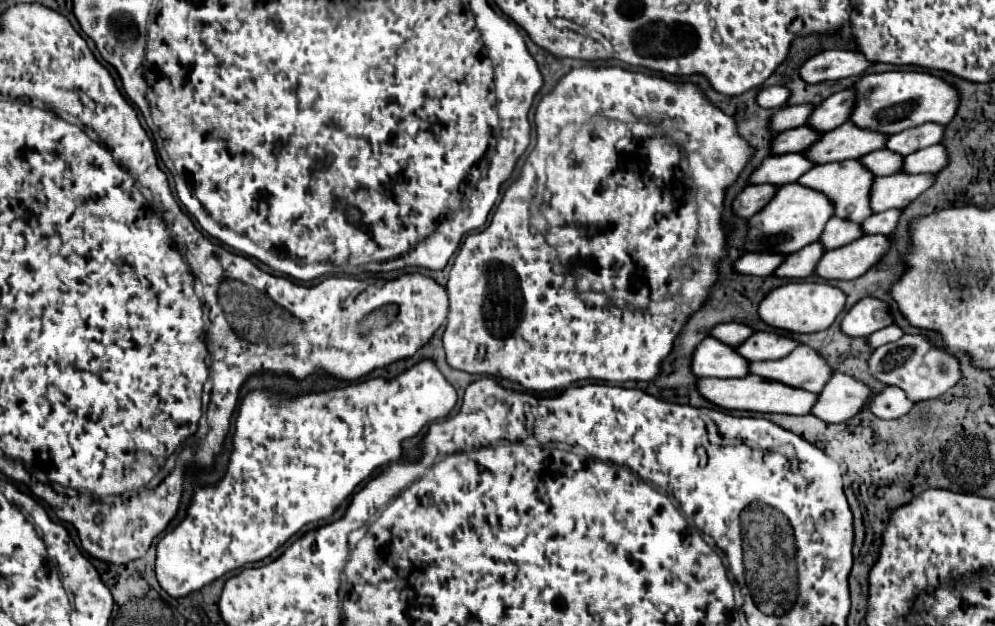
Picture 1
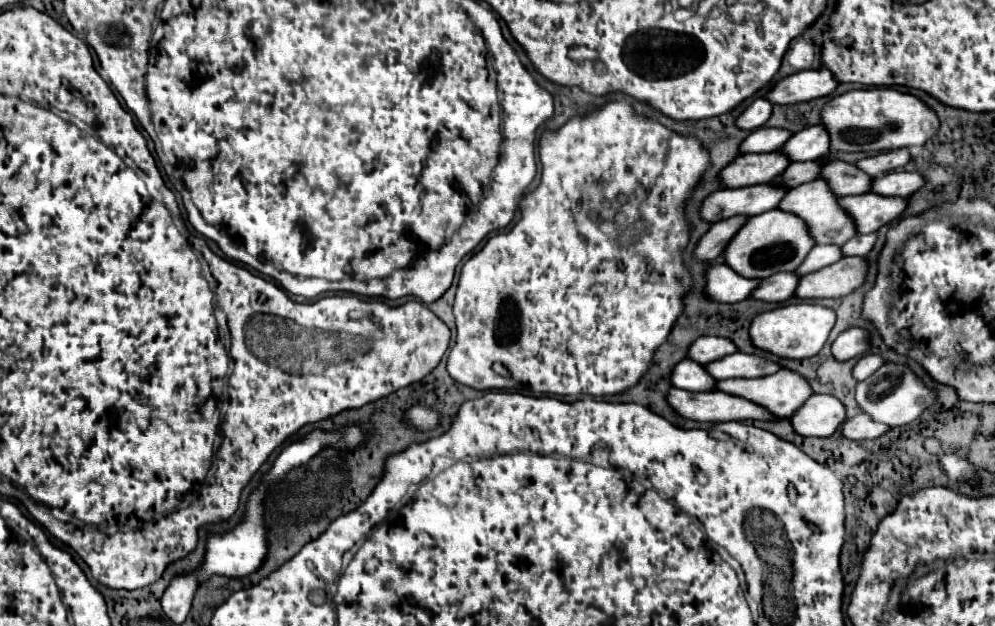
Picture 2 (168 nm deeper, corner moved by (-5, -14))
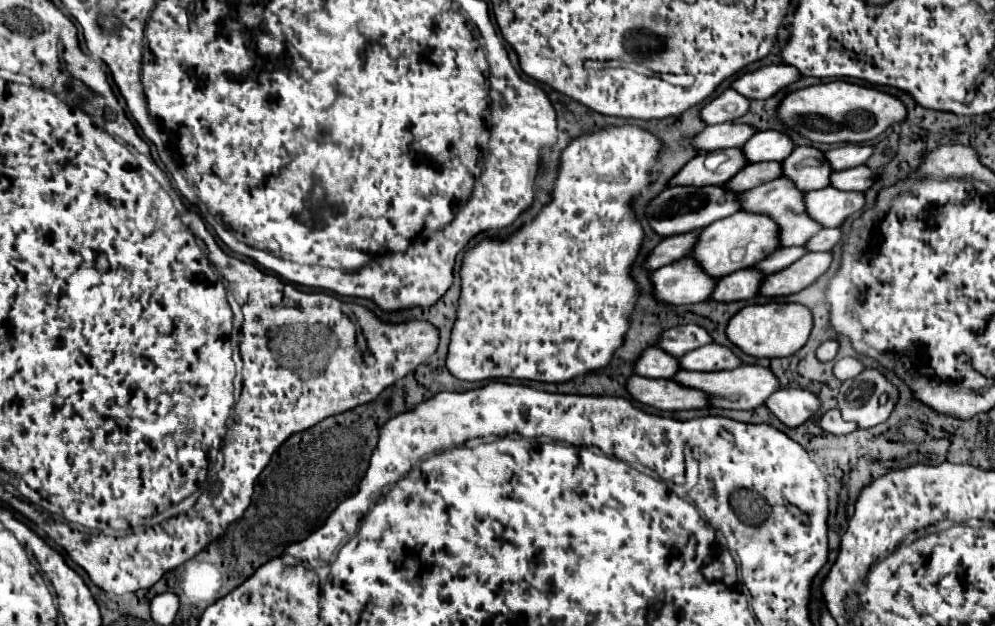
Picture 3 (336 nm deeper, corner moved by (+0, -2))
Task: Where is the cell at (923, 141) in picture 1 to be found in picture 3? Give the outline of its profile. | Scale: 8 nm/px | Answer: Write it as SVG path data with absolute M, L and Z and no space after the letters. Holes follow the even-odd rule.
M846 144L846 146L824 152L824 160L828 160L834 172L838 172L838 170L848 170L848 168L864 164L870 158L870 154L872 154L872 146Z

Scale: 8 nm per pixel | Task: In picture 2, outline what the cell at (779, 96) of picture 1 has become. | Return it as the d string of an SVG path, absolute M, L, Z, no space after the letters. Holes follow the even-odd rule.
M755 98L747 108L745 112L737 118L737 126L743 128L743 130L755 130L755 128L761 128L767 124L767 120L771 118L771 112L773 112L773 104L765 98Z

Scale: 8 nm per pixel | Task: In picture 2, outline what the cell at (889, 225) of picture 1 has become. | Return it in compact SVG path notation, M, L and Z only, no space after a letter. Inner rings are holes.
M875 232L873 234L865 234L865 236L857 234L847 244L843 244L841 250L843 250L845 256L867 256L873 250L875 240L877 240L877 234Z

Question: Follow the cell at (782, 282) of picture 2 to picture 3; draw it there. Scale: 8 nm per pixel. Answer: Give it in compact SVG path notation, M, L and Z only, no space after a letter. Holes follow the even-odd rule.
M746 268L742 272L732 272L730 276L722 276L716 280L710 300L724 302L724 304L736 302L736 300L750 300L758 294L762 280L764 280L764 274L754 268Z

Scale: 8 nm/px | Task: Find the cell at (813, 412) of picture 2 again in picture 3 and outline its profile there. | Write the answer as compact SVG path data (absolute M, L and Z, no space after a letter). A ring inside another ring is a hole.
M780 388L764 404L786 426L800 426L818 410L818 398L808 390Z

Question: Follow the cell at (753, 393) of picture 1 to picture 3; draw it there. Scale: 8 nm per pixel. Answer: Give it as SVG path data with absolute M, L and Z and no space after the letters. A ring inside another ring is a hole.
M630 376L630 384L626 384L632 400L658 408L658 410L694 410L706 408L706 396L698 390L676 384L674 380L654 380L642 376Z

